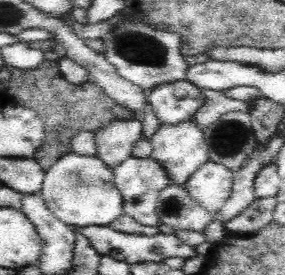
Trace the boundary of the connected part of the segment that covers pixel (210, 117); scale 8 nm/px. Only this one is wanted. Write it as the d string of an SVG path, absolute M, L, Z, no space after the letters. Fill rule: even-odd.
M201 91L207 96L207 105L203 109L199 109L195 113L193 123L197 126L199 131L207 131L207 128L213 123L217 123L223 115L233 113L251 114L257 109L257 102L265 101L266 97L262 94L261 97L251 99L249 101L241 101L225 96L219 91Z

